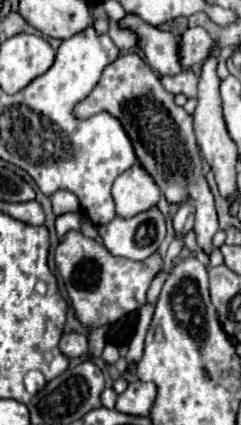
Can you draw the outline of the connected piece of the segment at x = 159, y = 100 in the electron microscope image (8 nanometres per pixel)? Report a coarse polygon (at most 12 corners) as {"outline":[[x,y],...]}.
{"outline":[[138,54],[74,108],[124,124],[168,202],[196,200],[198,248],[218,218],[192,116]]}

